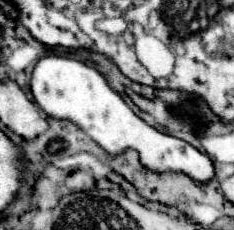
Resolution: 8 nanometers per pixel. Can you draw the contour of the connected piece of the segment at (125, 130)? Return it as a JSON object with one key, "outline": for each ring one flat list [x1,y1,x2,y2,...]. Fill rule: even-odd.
{"outline":[[59,55,41,57,31,75,31,91,47,115,77,123,101,149,113,157,121,155,125,149,135,149,139,153,141,165,153,173,183,173,199,183,207,183,215,177,215,167,209,155,147,125,129,109,121,95,107,85,105,77,97,69,87,67,77,59]]}

